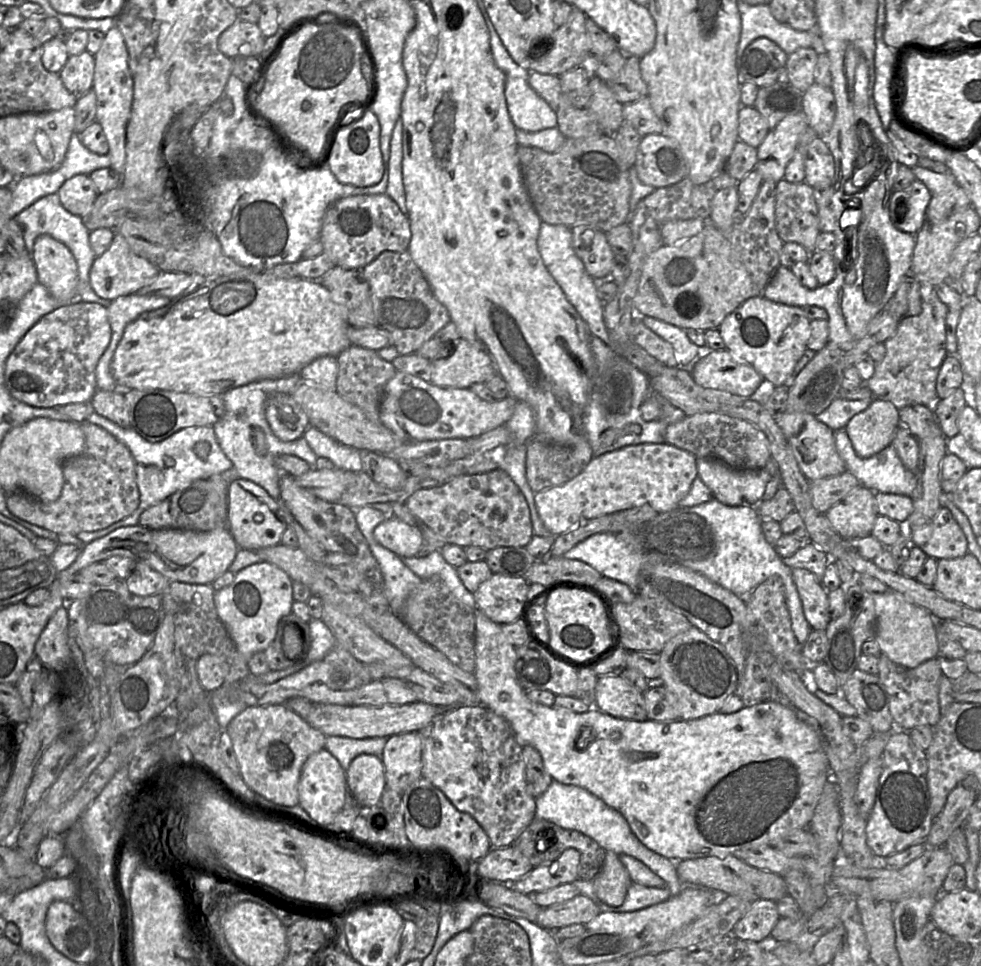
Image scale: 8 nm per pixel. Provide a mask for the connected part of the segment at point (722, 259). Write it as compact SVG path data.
M711 222L686 240L671 246L661 246L645 259L633 307L643 315L650 316L681 329L706 331L718 329L731 312L749 298L762 295L751 276L740 261L731 244L731 237L723 235Z

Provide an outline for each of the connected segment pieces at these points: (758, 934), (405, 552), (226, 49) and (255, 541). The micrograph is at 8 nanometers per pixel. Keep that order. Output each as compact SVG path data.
M756 900L748 912L735 924L733 935L741 940L765 942L780 916L776 902L771 900Z
M397 517L387 518L378 524L373 536L379 544L405 558L416 556L423 544L420 530Z
M236 20L218 38L219 50L230 58L262 55L265 37L257 23Z
M242 478L230 483L228 488L228 530L240 549L259 550L278 545L287 527L277 500L273 499L263 487Z

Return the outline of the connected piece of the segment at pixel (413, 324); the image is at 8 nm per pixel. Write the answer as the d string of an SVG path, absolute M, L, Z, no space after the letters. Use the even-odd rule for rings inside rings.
M384 251L361 269L370 287L376 327L386 330L400 355L416 353L424 342L451 321L447 308L439 302L409 252Z

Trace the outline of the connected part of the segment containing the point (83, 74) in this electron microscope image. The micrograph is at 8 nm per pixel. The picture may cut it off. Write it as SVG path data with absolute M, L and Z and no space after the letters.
M84 50L69 56L59 76L66 89L78 98L92 89L94 66L94 55Z

